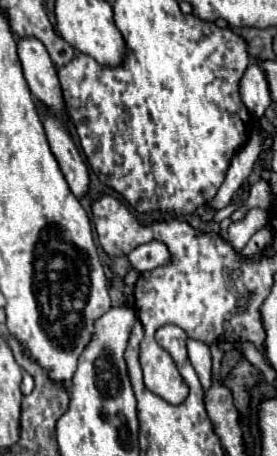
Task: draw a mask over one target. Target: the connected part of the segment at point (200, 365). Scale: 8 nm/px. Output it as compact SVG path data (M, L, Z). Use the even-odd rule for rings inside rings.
M189 340L187 350L189 350L189 360L191 360L191 364L197 370L197 376L201 380L201 386L205 390L209 390L211 388L211 352L209 352L209 346L199 342L199 340Z

